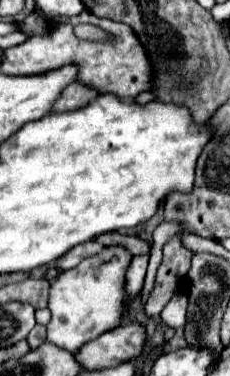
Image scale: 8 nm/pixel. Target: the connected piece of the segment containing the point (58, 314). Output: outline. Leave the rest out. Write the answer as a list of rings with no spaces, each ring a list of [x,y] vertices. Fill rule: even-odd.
[[[119,245],[105,247],[95,257],[83,259],[77,267],[63,271],[51,285],[49,311],[51,321],[47,325],[47,341],[61,345],[71,353],[77,353],[87,341],[93,341],[101,333],[117,327],[125,311],[125,271],[131,263],[131,253]]]

